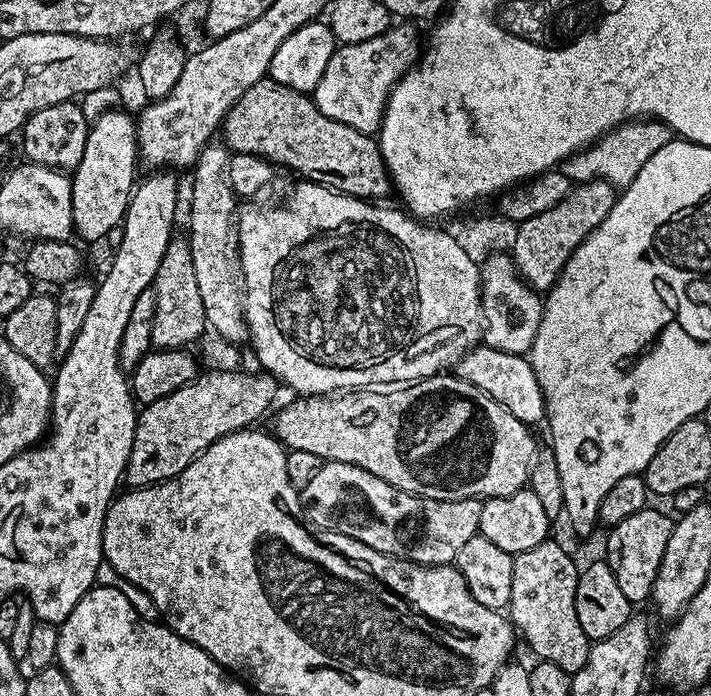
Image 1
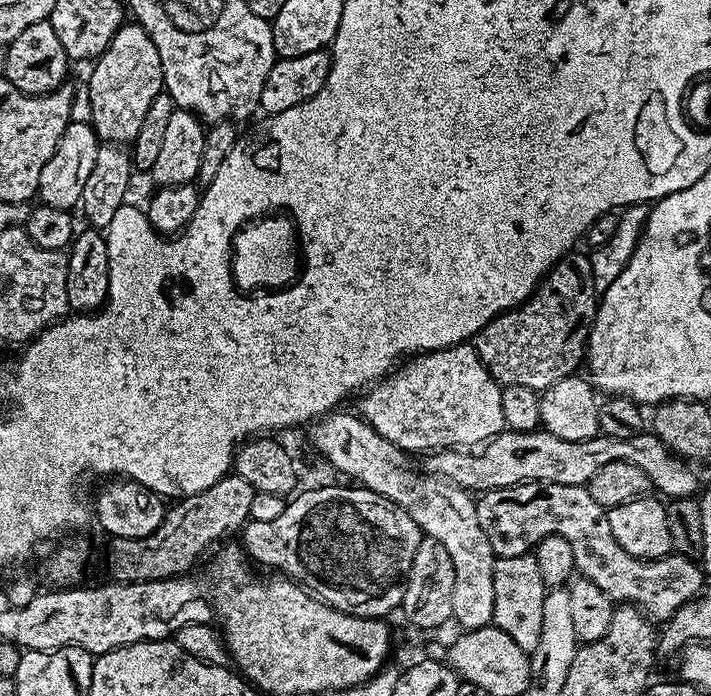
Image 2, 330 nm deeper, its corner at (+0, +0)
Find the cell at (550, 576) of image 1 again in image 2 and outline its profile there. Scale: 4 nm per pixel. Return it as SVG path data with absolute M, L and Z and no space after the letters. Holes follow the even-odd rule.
M535 555L499 557L494 566L494 614L492 624L502 629L522 650L531 654L538 646L542 634L542 602L546 585L538 574Z

